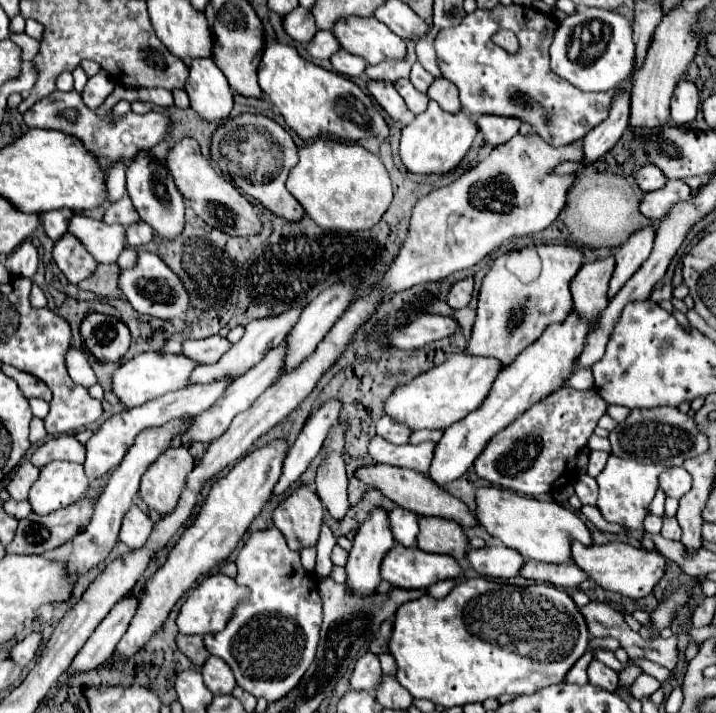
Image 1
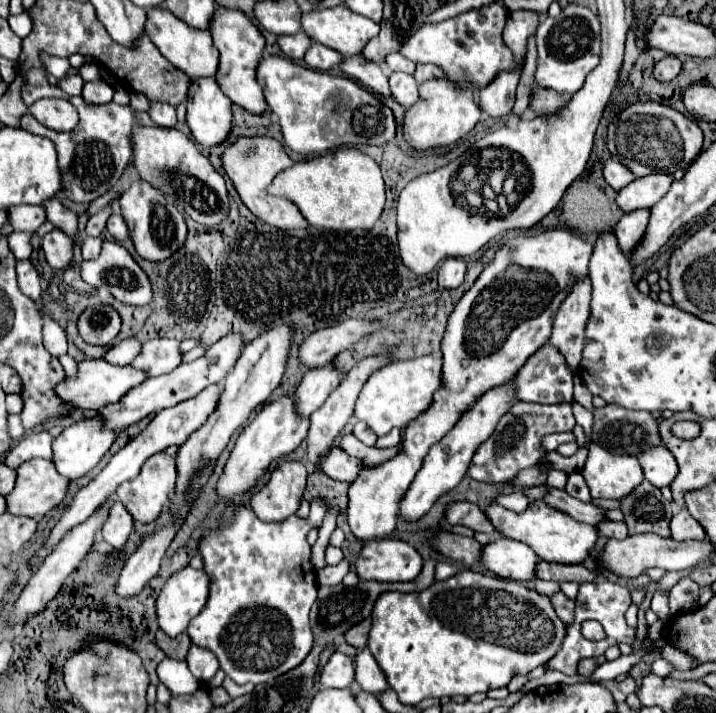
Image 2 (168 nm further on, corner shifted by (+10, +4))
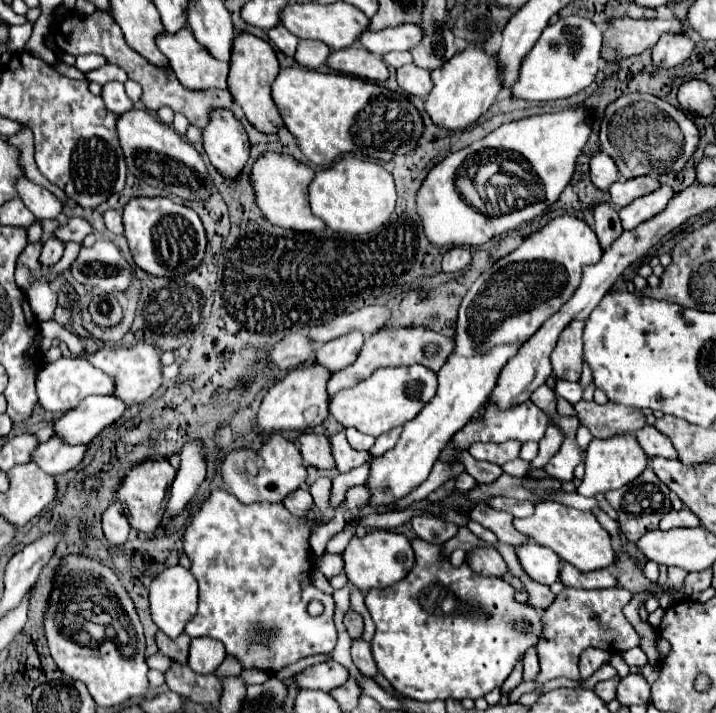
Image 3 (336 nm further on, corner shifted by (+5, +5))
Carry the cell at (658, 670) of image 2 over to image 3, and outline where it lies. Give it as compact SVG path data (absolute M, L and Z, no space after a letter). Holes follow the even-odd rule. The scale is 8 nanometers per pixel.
M639 646L622 652L621 656L631 668L641 668L648 663L646 654Z

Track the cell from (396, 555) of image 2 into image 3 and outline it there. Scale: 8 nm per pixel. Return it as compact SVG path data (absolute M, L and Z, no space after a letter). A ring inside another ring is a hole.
M373 530L367 532L363 538L353 536L343 552L343 560L349 582L359 590L371 590L371 588L387 588L393 586L397 580L403 580L415 566L415 552L407 536L387 530Z

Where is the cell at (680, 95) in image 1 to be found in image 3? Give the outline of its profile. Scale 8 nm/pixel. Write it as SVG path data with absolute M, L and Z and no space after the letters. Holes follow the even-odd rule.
M661 36L653 46L653 64L657 68L675 68L681 66L693 52L695 42L691 36Z

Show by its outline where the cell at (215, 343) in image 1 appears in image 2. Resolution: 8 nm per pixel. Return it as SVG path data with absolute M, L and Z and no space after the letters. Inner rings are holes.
M152 339L142 343L138 357L130 363L130 367L148 373L148 377L166 375L180 365L180 351L176 339Z

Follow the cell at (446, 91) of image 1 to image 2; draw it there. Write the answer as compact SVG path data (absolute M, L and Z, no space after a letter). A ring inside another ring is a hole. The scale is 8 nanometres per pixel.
M418 63L416 65L416 73L414 73L414 79L418 83L424 83L432 77L444 77L444 71L438 67L438 65L428 65L428 63Z

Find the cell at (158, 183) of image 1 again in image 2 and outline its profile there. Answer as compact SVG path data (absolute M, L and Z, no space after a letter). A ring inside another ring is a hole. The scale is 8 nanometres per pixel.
M136 181L122 193L120 211L128 225L134 249L142 259L160 263L160 261L166 261L168 257L172 257L180 247L184 247L186 235L188 235L184 215L178 211L178 207L174 203L168 203L168 199L164 197L162 191L154 189L146 181Z

